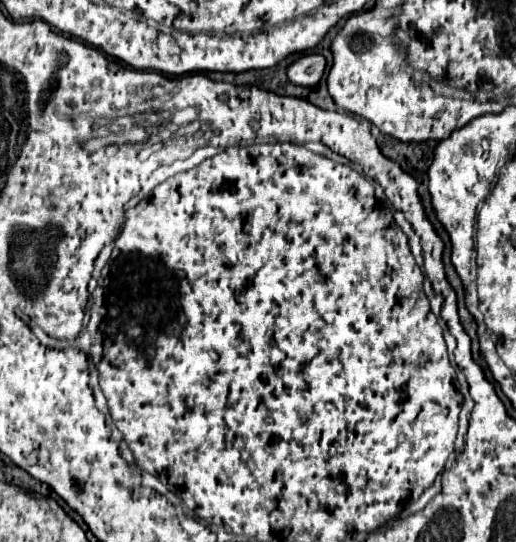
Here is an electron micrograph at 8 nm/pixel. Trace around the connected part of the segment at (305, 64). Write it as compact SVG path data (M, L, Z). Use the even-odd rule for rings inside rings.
M318 53L304 55L288 67L288 79L302 87L316 87L326 69L326 59Z

